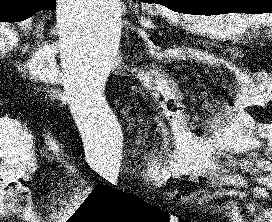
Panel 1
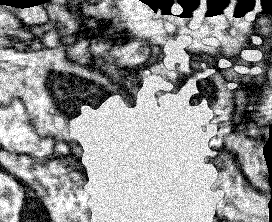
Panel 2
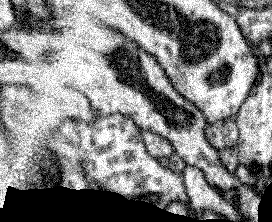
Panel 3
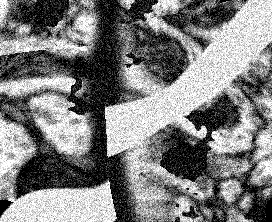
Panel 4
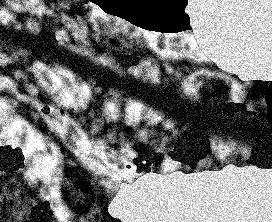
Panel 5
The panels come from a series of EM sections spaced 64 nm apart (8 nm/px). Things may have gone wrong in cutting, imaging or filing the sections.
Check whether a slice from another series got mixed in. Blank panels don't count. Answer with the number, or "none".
none

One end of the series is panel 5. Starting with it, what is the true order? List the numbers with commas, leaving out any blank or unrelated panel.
5, 2, 1, 4, 3

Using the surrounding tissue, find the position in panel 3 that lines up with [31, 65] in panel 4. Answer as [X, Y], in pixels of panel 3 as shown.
[3, 56]

